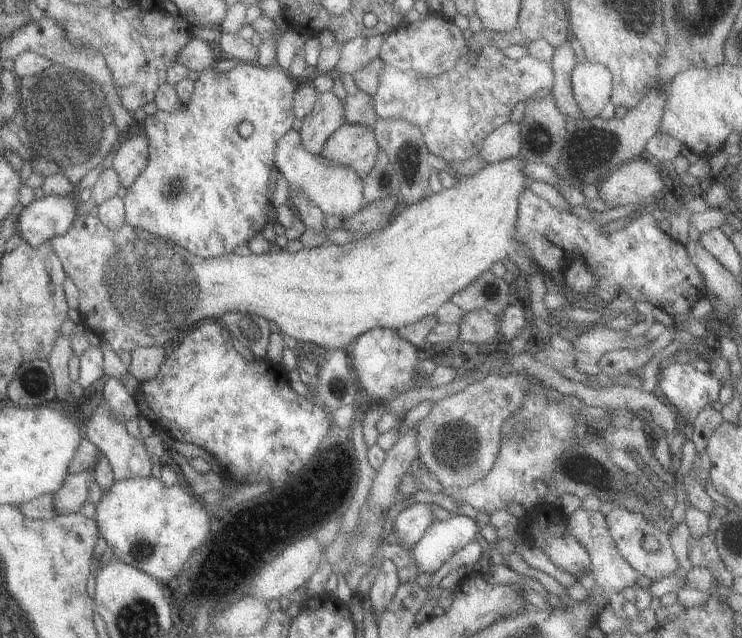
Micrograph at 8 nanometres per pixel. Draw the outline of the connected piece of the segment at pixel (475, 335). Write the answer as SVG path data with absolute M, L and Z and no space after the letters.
M484 309L464 313L459 322L457 340L484 344L490 342L499 331L499 316Z

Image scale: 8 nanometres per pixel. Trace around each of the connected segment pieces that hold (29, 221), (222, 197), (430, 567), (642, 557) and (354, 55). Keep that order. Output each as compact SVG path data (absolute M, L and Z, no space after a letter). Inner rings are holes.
M76 191L69 195L44 195L23 208L17 230L27 244L41 246L70 229L81 203Z
M244 63L232 67L225 73L216 71L215 66L200 73L200 78L195 82L194 92L188 104L182 104L178 110L172 113L165 111L156 112L153 116L148 116L144 120L144 132L150 144L149 162L146 169L134 180L134 183L128 187L128 192L124 194L123 204L125 207L125 223L133 228L143 229L152 232L162 238L170 238L176 244L188 248L190 252L202 256L202 258L212 258L212 256L222 256L232 252L236 246L250 242L258 232L262 233L264 225L272 221L273 212L270 198L267 196L270 180L275 177L275 148L278 140L292 129L295 116L292 110L293 94L296 86L292 84L294 77L287 70L284 70L277 64L274 66L260 66L258 64ZM242 122L249 122L252 125L252 131L243 137L238 132L238 127Z
M455 515L448 520L435 519L410 552L420 573L433 574L452 558L453 553L475 539L480 539L476 519Z
M613 507L613 509L608 512L608 515L605 516L605 520L607 521L607 527L612 540L614 544L616 544L616 548L618 548L618 552L639 575L644 575L652 581L657 581L672 575L679 567L679 560L676 558L672 546L670 546L669 533L658 529L652 521L642 516L642 514L630 512L630 510L626 510L622 507ZM646 536L654 536L654 538L658 540L660 548L654 550L654 552L644 550L642 544L644 544L644 538L646 538Z
M396 27L390 28L384 34L373 37L359 36L343 43L334 74L338 76L350 74L352 76L358 70L362 70L366 64L379 56L384 38L388 38L388 34L392 34L394 30Z

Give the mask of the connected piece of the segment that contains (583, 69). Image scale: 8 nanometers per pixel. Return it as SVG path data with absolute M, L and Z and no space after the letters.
M587 60L572 69L572 94L584 118L596 118L611 102L612 81L612 73L600 63Z

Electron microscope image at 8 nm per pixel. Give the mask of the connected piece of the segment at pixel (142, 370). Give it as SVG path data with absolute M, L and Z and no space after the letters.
M164 346L134 348L131 354L131 364L128 373L132 374L139 383L151 380L158 375L162 364L167 358Z

